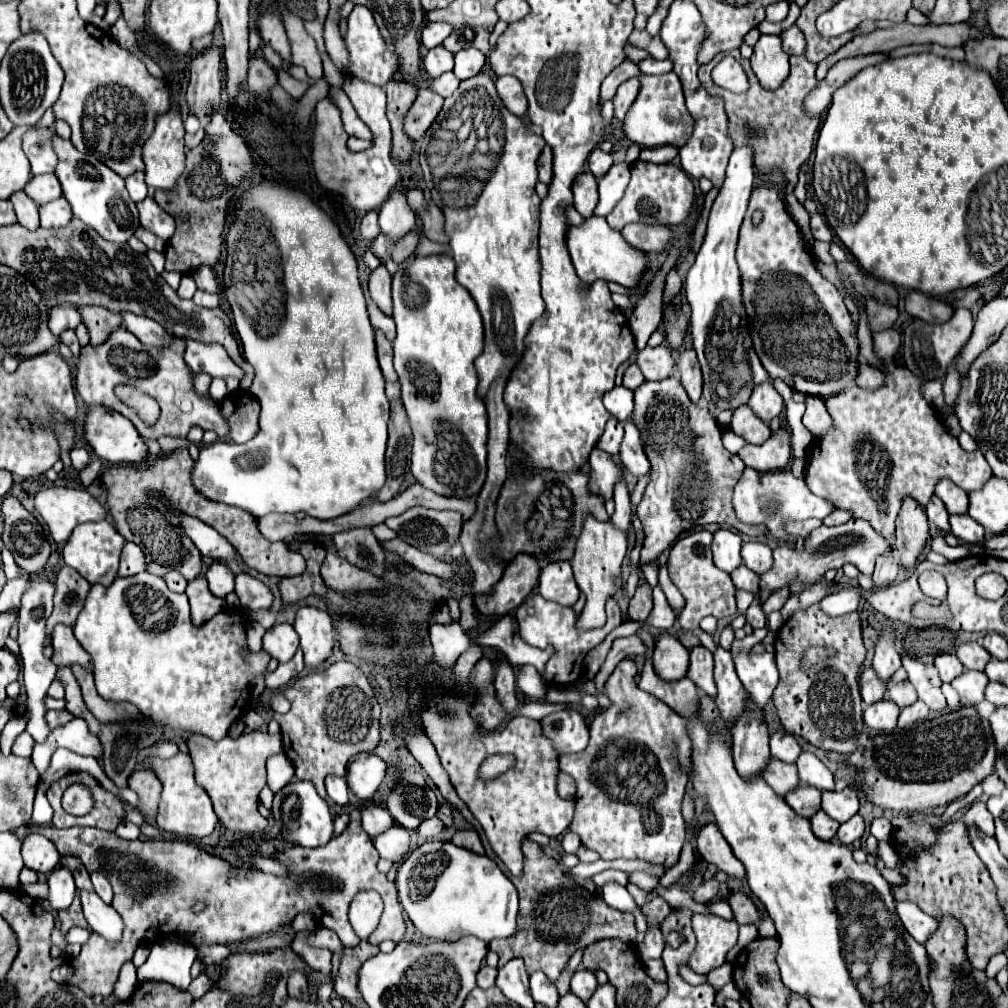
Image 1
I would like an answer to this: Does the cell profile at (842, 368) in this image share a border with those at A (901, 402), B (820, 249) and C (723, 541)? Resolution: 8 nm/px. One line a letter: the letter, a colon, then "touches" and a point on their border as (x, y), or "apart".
A: touches (839, 392)
B: touches (813, 254)
C: apart

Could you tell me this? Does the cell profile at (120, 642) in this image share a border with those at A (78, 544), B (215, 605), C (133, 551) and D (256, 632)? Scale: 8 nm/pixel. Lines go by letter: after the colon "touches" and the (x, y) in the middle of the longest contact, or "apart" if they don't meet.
A: touches (103, 584)
B: touches (190, 613)
C: touches (130, 575)
D: touches (246, 641)

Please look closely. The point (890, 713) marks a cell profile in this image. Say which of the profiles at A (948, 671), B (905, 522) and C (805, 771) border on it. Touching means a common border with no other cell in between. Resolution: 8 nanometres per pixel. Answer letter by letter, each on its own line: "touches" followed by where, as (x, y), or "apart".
A: apart
B: apart
C: apart

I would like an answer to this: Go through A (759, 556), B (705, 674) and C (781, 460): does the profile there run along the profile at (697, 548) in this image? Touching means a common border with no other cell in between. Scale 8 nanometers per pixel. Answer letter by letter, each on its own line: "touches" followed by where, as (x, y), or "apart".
A: apart
B: touches (705, 647)
C: apart

